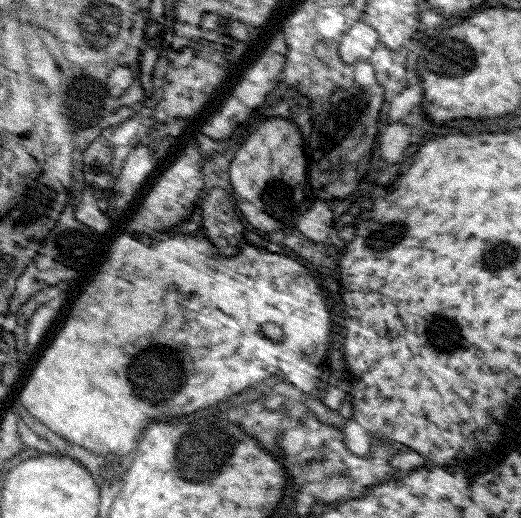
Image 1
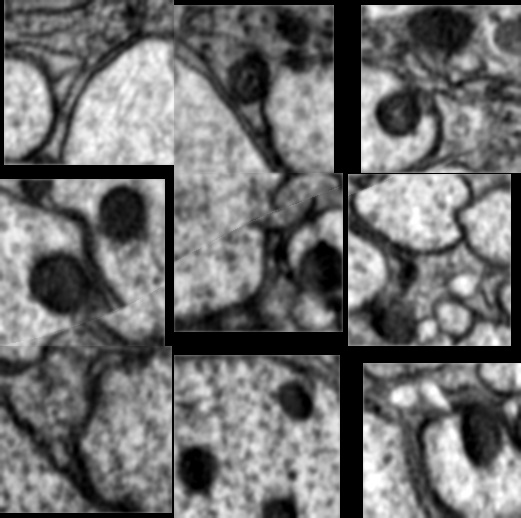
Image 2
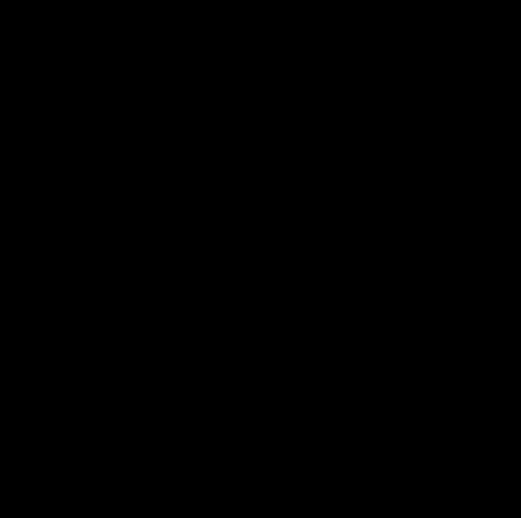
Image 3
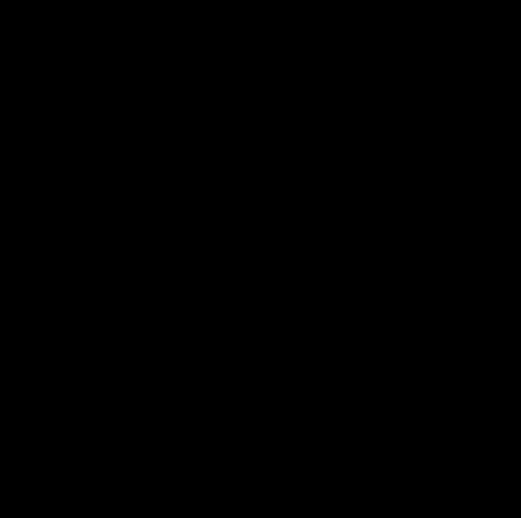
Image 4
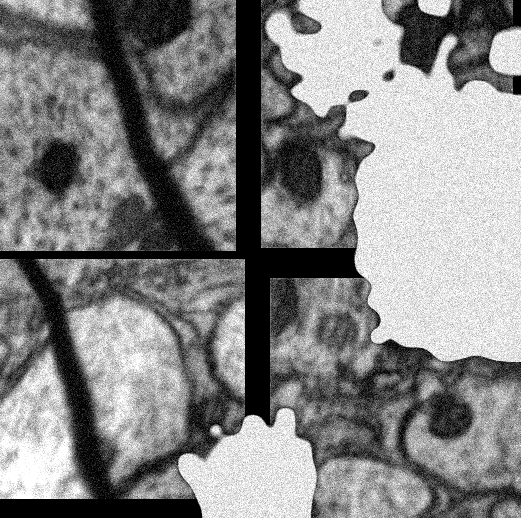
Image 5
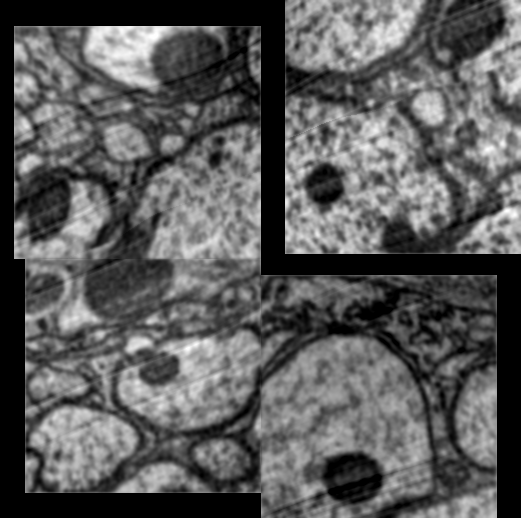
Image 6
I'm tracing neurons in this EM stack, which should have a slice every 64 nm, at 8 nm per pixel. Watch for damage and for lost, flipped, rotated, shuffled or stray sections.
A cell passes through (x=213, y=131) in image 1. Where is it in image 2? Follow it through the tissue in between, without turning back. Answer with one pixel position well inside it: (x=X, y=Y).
(x=414, y=208)

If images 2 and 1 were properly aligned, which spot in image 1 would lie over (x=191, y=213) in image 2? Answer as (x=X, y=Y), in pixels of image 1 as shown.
(x=193, y=308)

